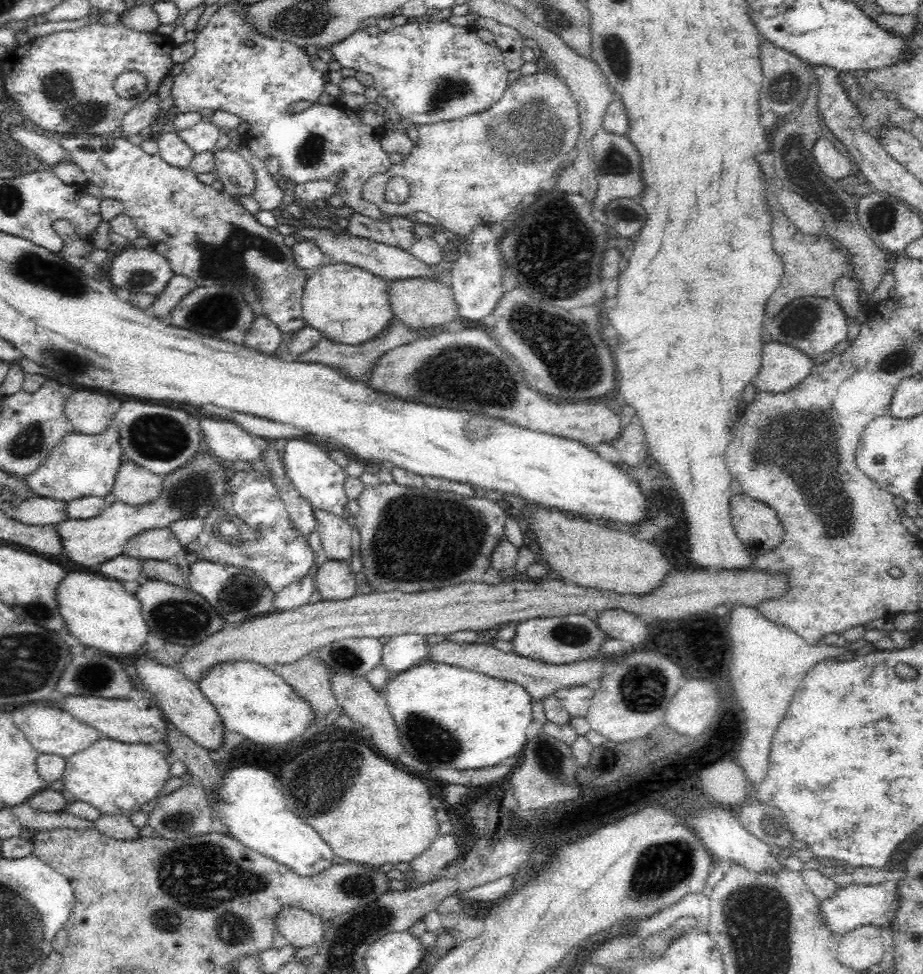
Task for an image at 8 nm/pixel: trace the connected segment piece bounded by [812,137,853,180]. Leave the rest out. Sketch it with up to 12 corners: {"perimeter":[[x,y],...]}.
{"perimeter":[[825,137],[812,154],[822,172],[836,180],[846,176],[851,157]]}

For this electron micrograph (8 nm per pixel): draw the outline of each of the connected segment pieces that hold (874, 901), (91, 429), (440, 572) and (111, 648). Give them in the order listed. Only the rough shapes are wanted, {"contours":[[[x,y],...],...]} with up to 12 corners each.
{"contours":[[[898,882],[850,884],[820,901],[838,937],[860,926],[891,928]],[[76,392],[66,399],[72,432],[96,436],[112,426],[108,398]],[[364,486],[360,581],[499,586],[507,514],[486,498]],[[66,573],[66,633],[125,659],[147,641],[140,602],[114,579]]]}

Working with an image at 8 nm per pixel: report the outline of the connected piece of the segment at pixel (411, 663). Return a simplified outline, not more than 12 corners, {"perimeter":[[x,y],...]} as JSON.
{"perimeter":[[390,638],[380,666],[397,675],[427,660],[426,638]]}

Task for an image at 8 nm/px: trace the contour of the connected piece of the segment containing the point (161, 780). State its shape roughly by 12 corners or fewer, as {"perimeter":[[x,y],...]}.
{"perimeter":[[102,736],[65,759],[65,792],[104,814],[153,804],[171,761]]}

